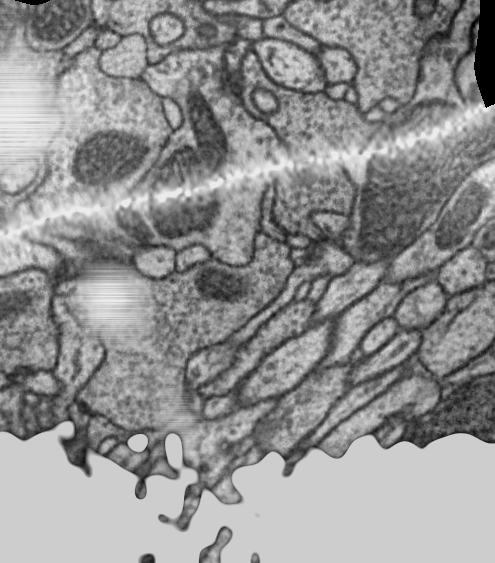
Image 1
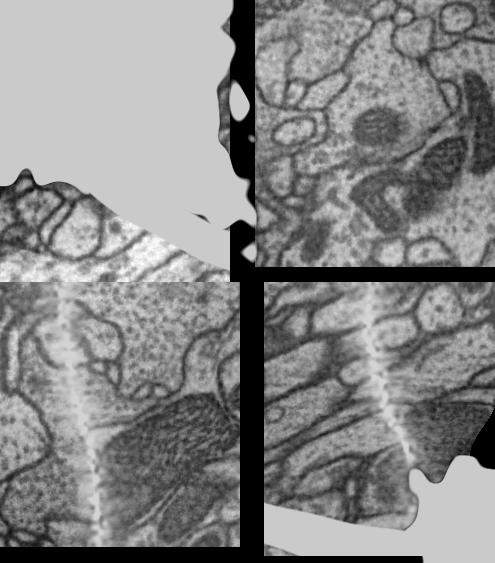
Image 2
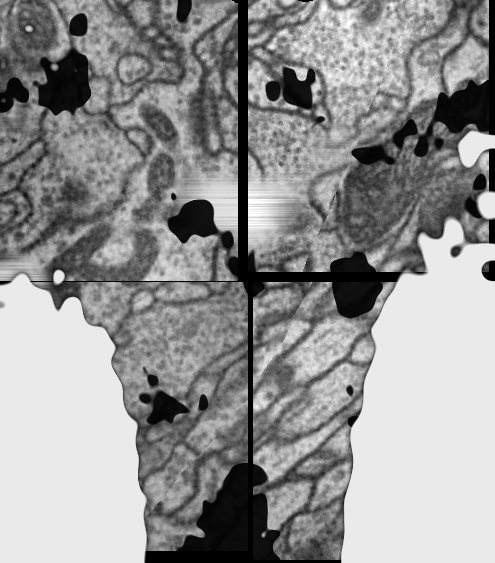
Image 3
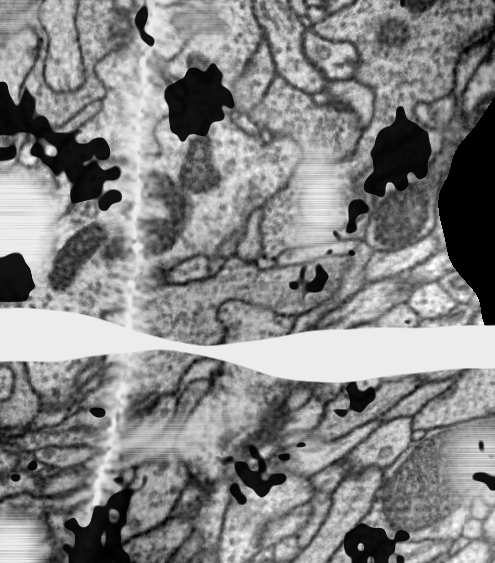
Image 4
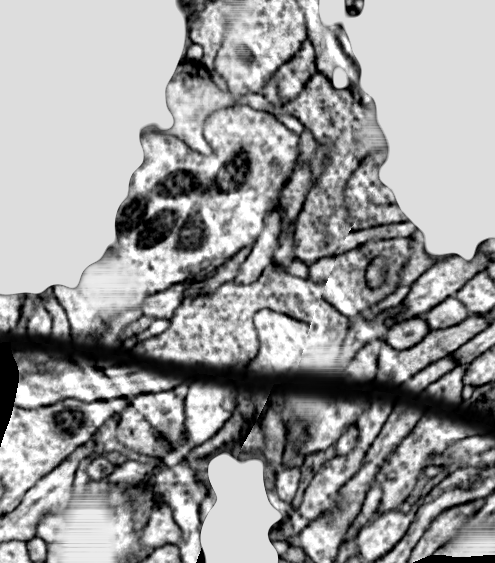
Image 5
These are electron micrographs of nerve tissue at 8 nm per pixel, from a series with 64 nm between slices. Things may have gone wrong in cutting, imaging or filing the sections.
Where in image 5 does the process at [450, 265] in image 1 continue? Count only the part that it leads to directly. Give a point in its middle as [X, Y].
[479, 295]

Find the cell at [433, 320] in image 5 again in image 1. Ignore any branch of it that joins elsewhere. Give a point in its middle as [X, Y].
[421, 308]

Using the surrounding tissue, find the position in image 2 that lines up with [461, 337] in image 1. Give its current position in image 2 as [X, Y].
[431, 371]

